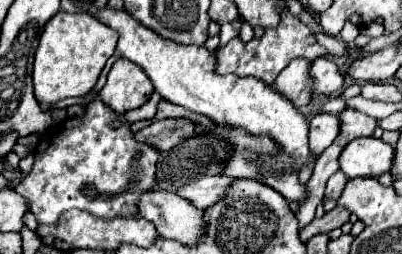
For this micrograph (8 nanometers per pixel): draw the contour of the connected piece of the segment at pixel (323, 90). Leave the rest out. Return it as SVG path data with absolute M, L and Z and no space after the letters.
M327 58L315 60L309 68L309 76L313 80L313 96L329 96L337 90L343 88L343 74L337 68L337 64L333 64Z

